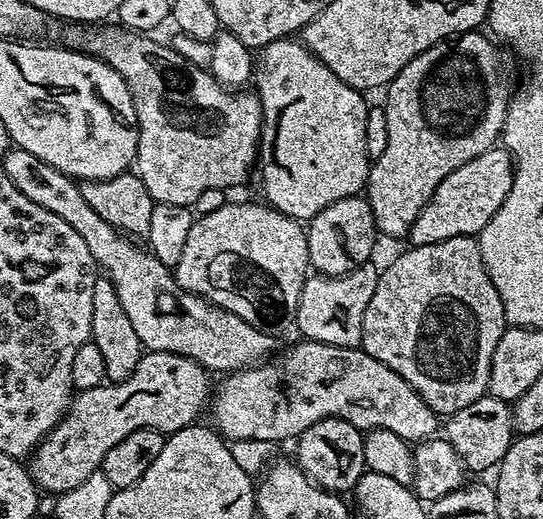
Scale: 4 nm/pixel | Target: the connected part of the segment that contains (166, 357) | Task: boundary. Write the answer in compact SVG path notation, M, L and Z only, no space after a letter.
M146 352L136 366L136 370L132 370L132 374L127 380L116 380L96 386L92 390L84 390L78 392L71 399L70 407L66 409L62 415L62 421L57 424L42 441L39 442L37 448L34 449L28 460L28 471L30 477L38 485L43 493L54 492L53 494L61 494L72 490L72 486L80 486L80 482L84 482L84 478L88 478L88 474L99 471L104 462L104 454L108 454L108 450L112 450L112 446L116 446L116 442L120 442L123 438L128 438L128 434L132 434L132 430L137 428L154 428L163 434L179 432L182 428L187 428L189 424L195 423L199 419L198 415L202 412L202 407L207 407L208 401L212 396L212 384L210 388L211 373L203 368L201 364L196 363L192 358L184 358L180 354L168 354L167 352Z

